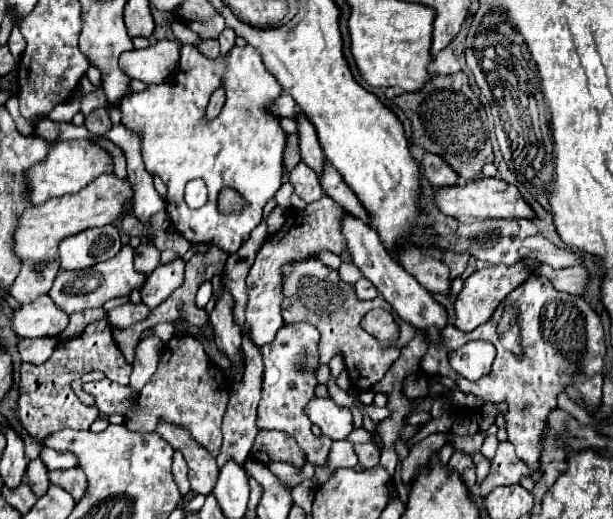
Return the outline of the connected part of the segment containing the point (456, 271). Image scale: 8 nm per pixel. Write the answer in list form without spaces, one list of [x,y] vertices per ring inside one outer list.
[[[448,249],[446,253],[442,253],[442,261],[448,263],[448,267],[450,267],[450,271],[452,271],[452,279],[454,279],[454,277],[458,277],[458,275],[464,273],[468,255],[464,255],[464,253],[456,253],[456,251],[450,251],[450,249]]]

